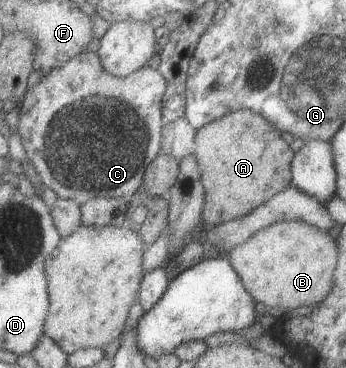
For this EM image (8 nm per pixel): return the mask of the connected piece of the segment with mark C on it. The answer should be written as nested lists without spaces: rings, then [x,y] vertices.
[[[97,51],[83,52],[71,59],[66,66],[57,67],[55,71],[51,71],[51,75],[44,75],[40,78],[40,82],[29,89],[23,105],[20,107],[19,115],[19,132],[22,135],[25,149],[27,149],[27,160],[34,166],[44,187],[54,190],[58,198],[77,200],[82,206],[84,203],[90,202],[92,199],[99,198],[123,198],[128,204],[133,203],[135,194],[146,177],[147,168],[150,163],[159,157],[162,152],[163,129],[166,125],[164,119],[164,102],[166,97],[168,81],[158,69],[149,66],[135,71],[134,74],[125,78],[117,77],[106,67],[103,67],[101,56]]]

